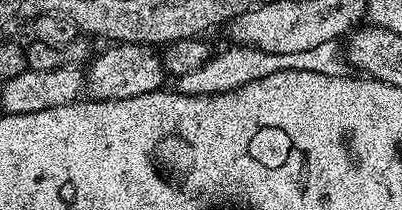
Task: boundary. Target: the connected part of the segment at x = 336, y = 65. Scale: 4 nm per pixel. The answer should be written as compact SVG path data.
M325 42L321 46L313 46L313 50L305 50L301 54L269 54L260 48L244 48L242 46L230 46L223 53L212 55L201 70L193 70L190 74L181 74L174 81L174 91L186 96L212 96L218 92L237 90L254 80L265 78L274 72L296 68L297 70L309 70L320 72L326 76L338 76L344 71L345 56L340 45L336 42Z

